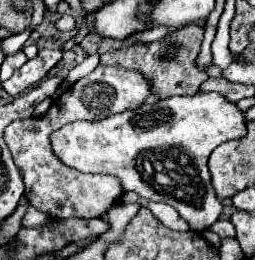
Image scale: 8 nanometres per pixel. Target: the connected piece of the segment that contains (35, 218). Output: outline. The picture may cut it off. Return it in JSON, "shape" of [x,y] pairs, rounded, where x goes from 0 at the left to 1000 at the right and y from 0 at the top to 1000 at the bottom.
{"shape":[[[110,792],[110,808],[102,808],[102,823],[94,823],[94,838],[86,838],[86,869],[102,869],[102,877],[125,877],[125,869],[157,869],[157,862],[180,862],[196,838],[188,838],[188,823],[157,823],[133,792]]]}

